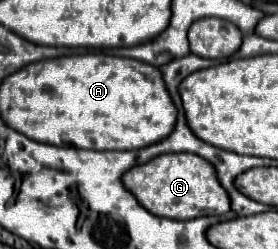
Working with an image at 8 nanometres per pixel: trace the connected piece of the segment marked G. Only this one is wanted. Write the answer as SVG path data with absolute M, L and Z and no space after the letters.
M162 154L152 158L146 164L130 168L124 174L124 186L148 212L164 218L190 220L230 212L230 196L220 186L214 166L208 160L200 160L196 154Z

